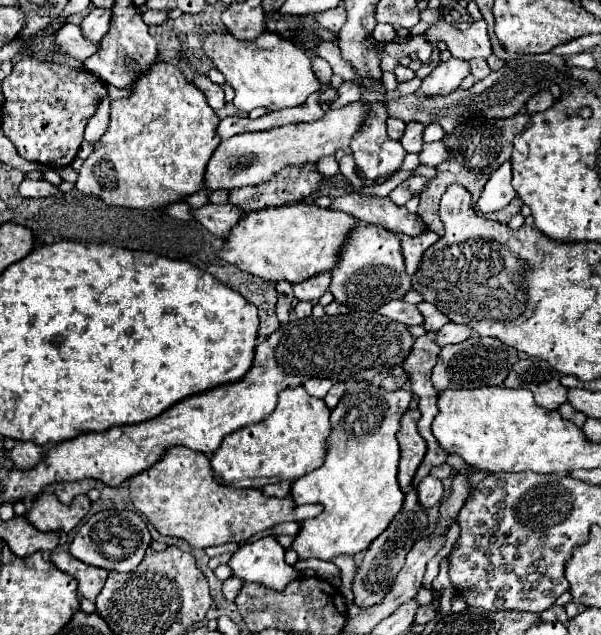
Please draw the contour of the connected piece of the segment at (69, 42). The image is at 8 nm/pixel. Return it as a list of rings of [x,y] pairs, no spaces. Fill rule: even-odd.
[[[69,22],[57,32],[55,42],[63,52],[67,52],[71,58],[77,58],[77,60],[87,60],[89,56],[97,54],[101,48],[99,42],[91,42],[83,36],[81,26],[75,26]]]

